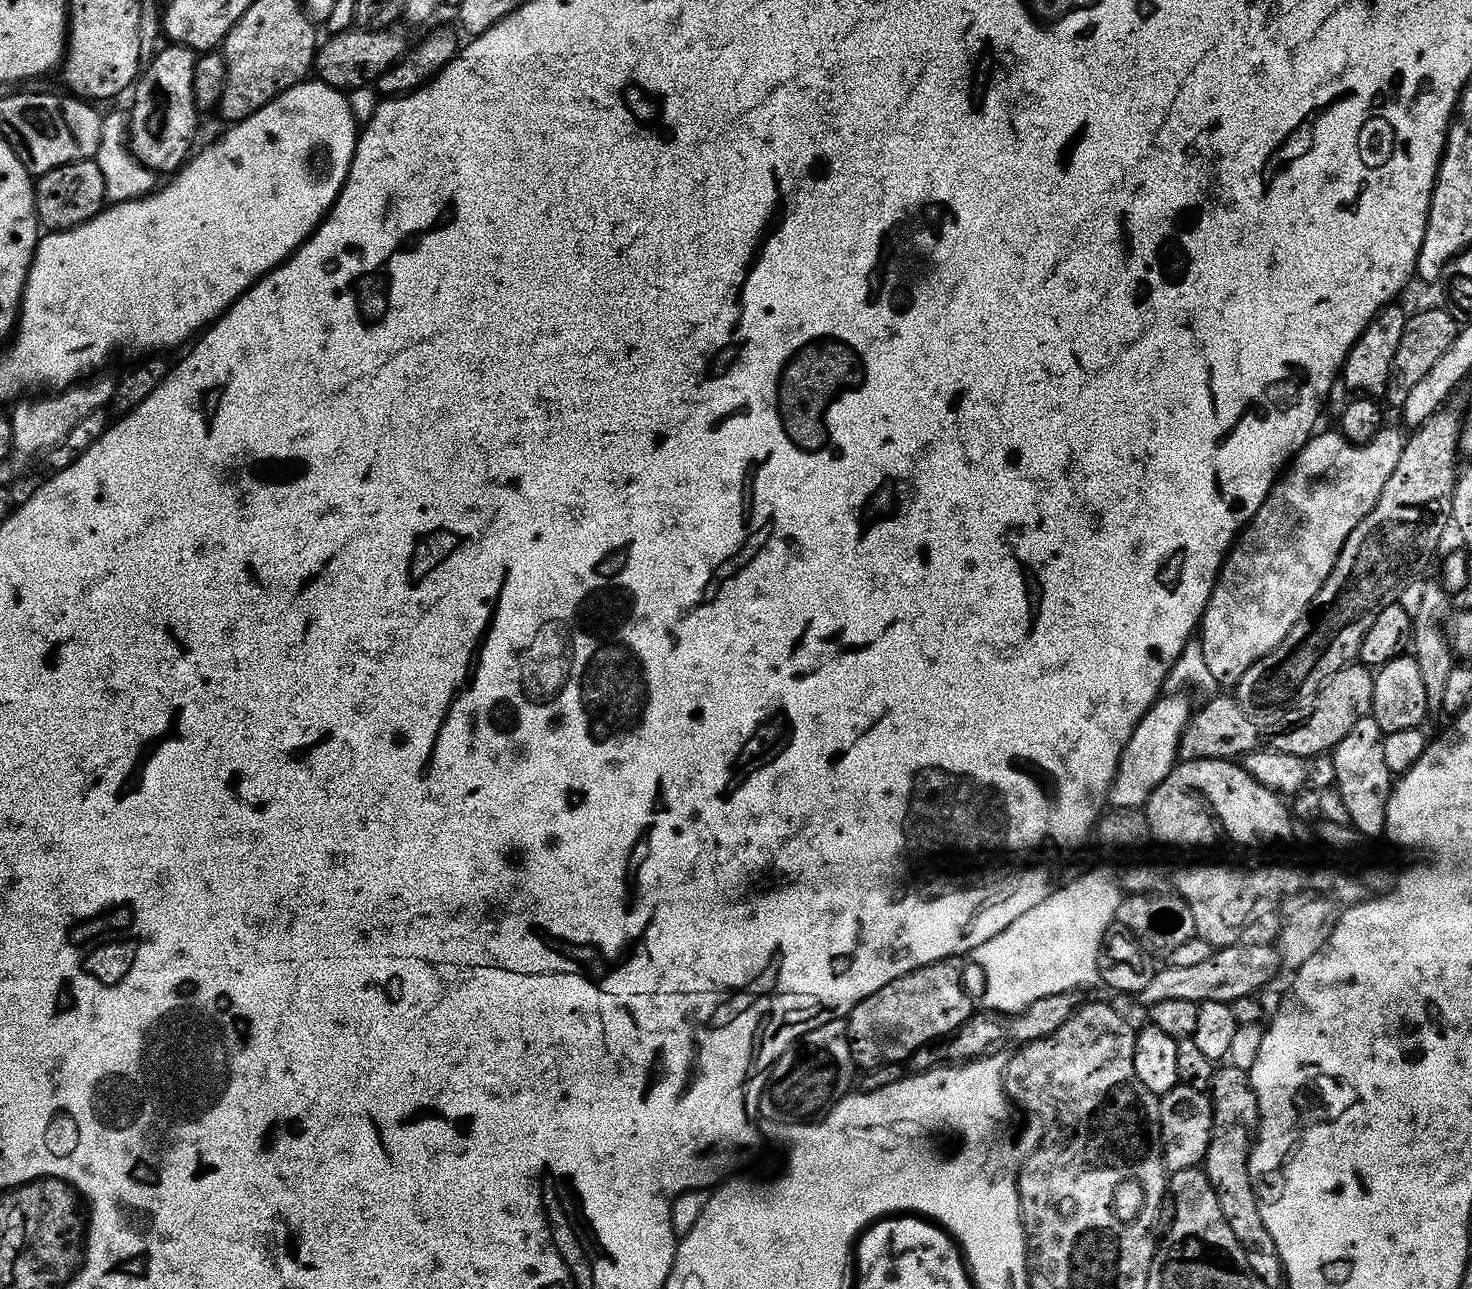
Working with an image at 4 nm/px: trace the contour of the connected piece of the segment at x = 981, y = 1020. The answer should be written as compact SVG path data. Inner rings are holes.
M1076 990L1050 994L1046 998L1038 998L1038 1002L1034 1002L1019 1014L1001 1014L991 1010L973 1011L969 1020L956 1029L951 1036L934 1040L931 1044L918 1046L918 1050L914 1050L914 1054L908 1057L907 1067L912 1072L929 1072L931 1068L952 1066L957 1062L1003 1053L1002 1050L1007 1046L1008 1040L1016 1040L1015 1042L1041 1040L1042 1037L1050 1035L1058 1026L1062 1026L1062 1022L1066 1022L1066 1018L1075 1014L1076 1009L1082 1003L1080 996L1081 993Z

